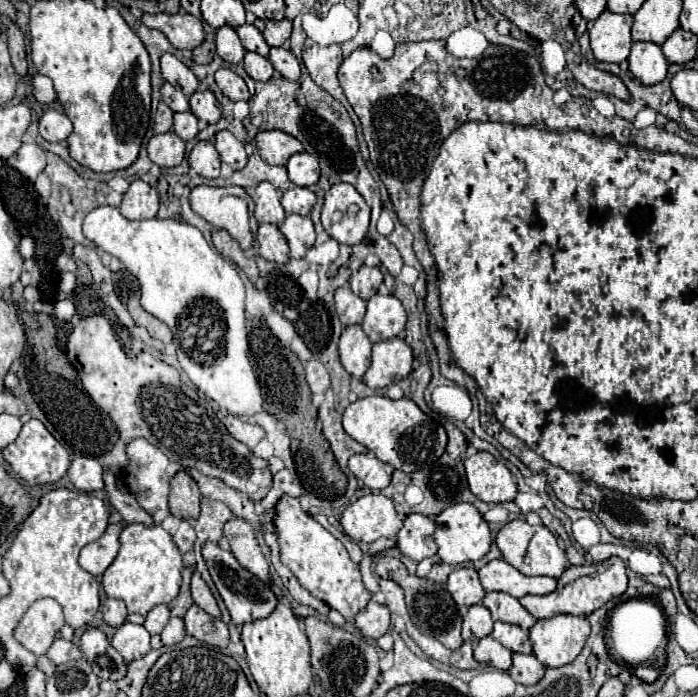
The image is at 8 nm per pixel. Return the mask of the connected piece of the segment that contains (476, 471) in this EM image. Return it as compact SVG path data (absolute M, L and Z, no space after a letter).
M476 452L466 458L466 476L472 494L484 502L510 502L518 488L510 470L490 452Z

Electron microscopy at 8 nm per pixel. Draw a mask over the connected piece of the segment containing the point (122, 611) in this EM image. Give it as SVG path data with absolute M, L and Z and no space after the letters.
M108 598L104 604L102 604L102 616L106 620L106 624L118 628L126 622L126 604L122 600L114 600L114 598Z

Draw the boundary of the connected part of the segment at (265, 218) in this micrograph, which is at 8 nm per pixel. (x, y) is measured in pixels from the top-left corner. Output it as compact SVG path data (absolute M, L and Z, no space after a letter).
M260 182L254 188L254 202L256 202L254 216L260 224L270 222L280 226L284 222L284 208L280 204L280 196L270 182Z

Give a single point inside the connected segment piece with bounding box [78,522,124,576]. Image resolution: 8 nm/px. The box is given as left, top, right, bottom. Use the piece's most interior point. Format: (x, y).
(95, 557)

